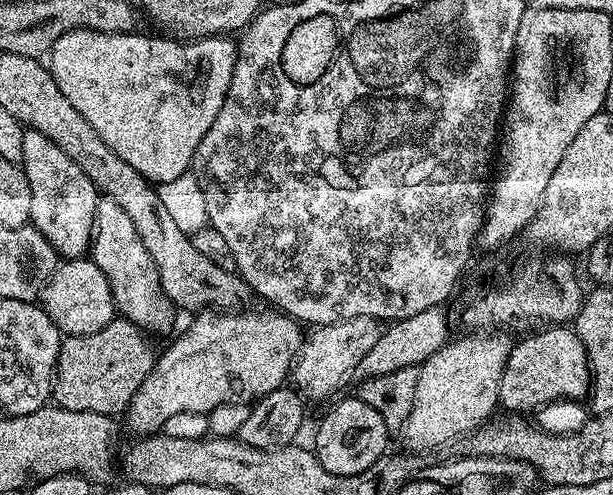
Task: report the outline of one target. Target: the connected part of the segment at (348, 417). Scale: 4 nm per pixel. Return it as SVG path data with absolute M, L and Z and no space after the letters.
M356 397L341 399L322 417L321 424L317 427L317 463L323 465L327 473L336 475L363 473L386 454L385 446L389 439L391 433L387 425L383 425L383 417L379 417L379 413L371 409L371 405Z

